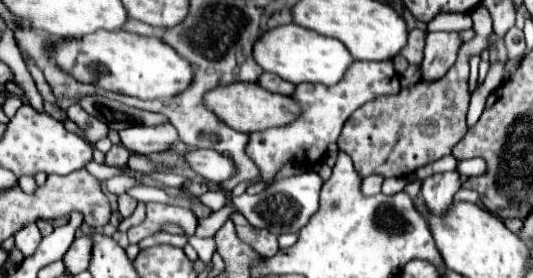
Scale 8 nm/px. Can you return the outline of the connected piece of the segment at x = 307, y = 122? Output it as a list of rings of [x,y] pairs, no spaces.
[[[393,60],[381,62],[353,62],[349,72],[345,72],[345,80],[339,80],[333,86],[325,84],[297,84],[293,90],[293,100],[301,108],[301,116],[293,120],[293,124],[285,124],[285,128],[269,128],[265,132],[249,134],[247,156],[257,164],[263,182],[271,182],[279,168],[287,162],[295,162],[301,166],[317,166],[323,162],[327,154],[327,146],[337,142],[345,120],[361,108],[365,102],[375,100],[381,94],[397,94],[399,92],[399,74],[393,68]]]

